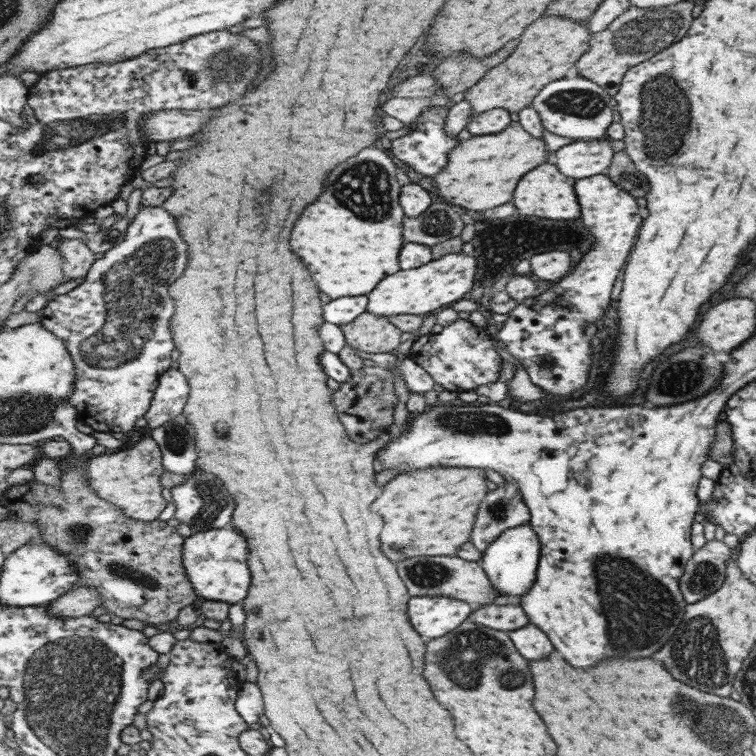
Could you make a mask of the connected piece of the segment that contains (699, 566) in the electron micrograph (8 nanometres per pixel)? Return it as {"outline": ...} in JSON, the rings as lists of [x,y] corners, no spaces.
{"outline":[[[715,539],[707,540],[701,548],[693,550],[684,566],[683,578],[678,583],[686,605],[693,605],[713,595],[721,587],[725,581],[726,563],[733,556],[733,550]]]}

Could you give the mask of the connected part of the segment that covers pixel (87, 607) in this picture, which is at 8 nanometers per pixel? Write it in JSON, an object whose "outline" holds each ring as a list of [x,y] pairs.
{"outline":[[[77,588],[55,600],[49,608],[49,616],[55,618],[81,618],[102,610],[102,599],[94,589]]]}

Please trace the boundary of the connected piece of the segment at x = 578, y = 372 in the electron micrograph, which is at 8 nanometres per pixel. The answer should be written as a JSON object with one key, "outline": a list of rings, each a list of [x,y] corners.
{"outline":[[[605,174],[576,179],[576,191],[581,204],[581,224],[593,236],[593,246],[583,255],[577,256],[574,268],[567,276],[554,282],[540,295],[529,297],[515,306],[508,313],[509,316],[503,322],[501,330],[497,330],[496,325],[488,328],[491,336],[499,337],[506,350],[525,366],[533,384],[547,392],[542,398],[545,404],[557,404],[565,398],[571,398],[587,382],[587,374],[591,370],[591,346],[585,340],[585,326],[599,325],[600,319],[603,318],[603,312],[607,310],[611,300],[613,282],[623,266],[625,256],[631,251],[639,224],[642,224],[639,206],[635,204],[633,195],[625,194],[625,190],[613,184]]]}

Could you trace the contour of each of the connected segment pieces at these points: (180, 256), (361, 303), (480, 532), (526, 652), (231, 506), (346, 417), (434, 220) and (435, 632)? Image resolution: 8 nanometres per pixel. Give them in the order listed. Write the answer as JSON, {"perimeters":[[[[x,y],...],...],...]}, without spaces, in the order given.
{"perimeters":[[[[139,205],[138,209],[126,240],[97,259],[85,280],[71,292],[54,298],[41,316],[45,328],[65,340],[72,353],[77,380],[71,404],[77,408],[79,420],[99,432],[131,432],[137,420],[149,412],[160,376],[173,366],[171,354],[175,352],[175,342],[171,318],[175,302],[169,296],[169,286],[185,272],[189,252],[175,218],[165,208]]],[[[343,296],[332,300],[325,300],[323,315],[325,320],[331,324],[341,327],[351,324],[353,320],[359,318],[368,309],[369,296]]],[[[505,480],[494,491],[489,491],[489,494],[481,501],[477,524],[475,524],[473,534],[471,535],[471,543],[484,555],[487,548],[501,534],[504,534],[505,530],[517,528],[517,526],[523,526],[523,524],[531,524],[531,520],[531,509],[529,509],[529,505],[523,500],[523,492],[521,492],[519,485],[513,483],[513,481]]],[[[532,623],[529,627],[510,632],[510,636],[519,652],[529,660],[543,660],[555,650],[549,636]]],[[[194,471],[188,476],[187,482],[171,489],[173,502],[176,504],[175,518],[187,524],[194,534],[229,527],[233,522],[236,500],[231,496],[221,478],[213,476],[213,472]]],[[[364,366],[361,370],[353,370],[351,380],[341,383],[339,388],[333,392],[333,403],[337,407],[337,413],[347,427],[349,437],[357,443],[367,444],[375,440],[381,432],[388,430],[393,424],[393,416],[391,412],[386,411],[388,408],[395,408],[398,402],[395,386],[393,386],[393,374],[385,368],[373,367],[375,370],[371,372],[363,372]]],[[[436,200],[431,204],[431,208],[417,219],[406,216],[404,226],[405,242],[425,244],[430,247],[447,242],[455,236],[461,236],[461,232],[465,230],[461,209]]],[[[415,597],[409,602],[409,614],[417,632],[427,638],[441,638],[460,628],[473,614],[475,607],[461,600],[439,597]]]]}

